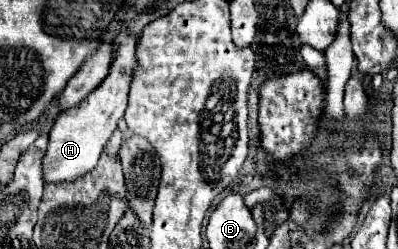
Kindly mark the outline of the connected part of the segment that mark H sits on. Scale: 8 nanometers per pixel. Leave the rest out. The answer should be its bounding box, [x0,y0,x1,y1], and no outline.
[43,28,141,182]

